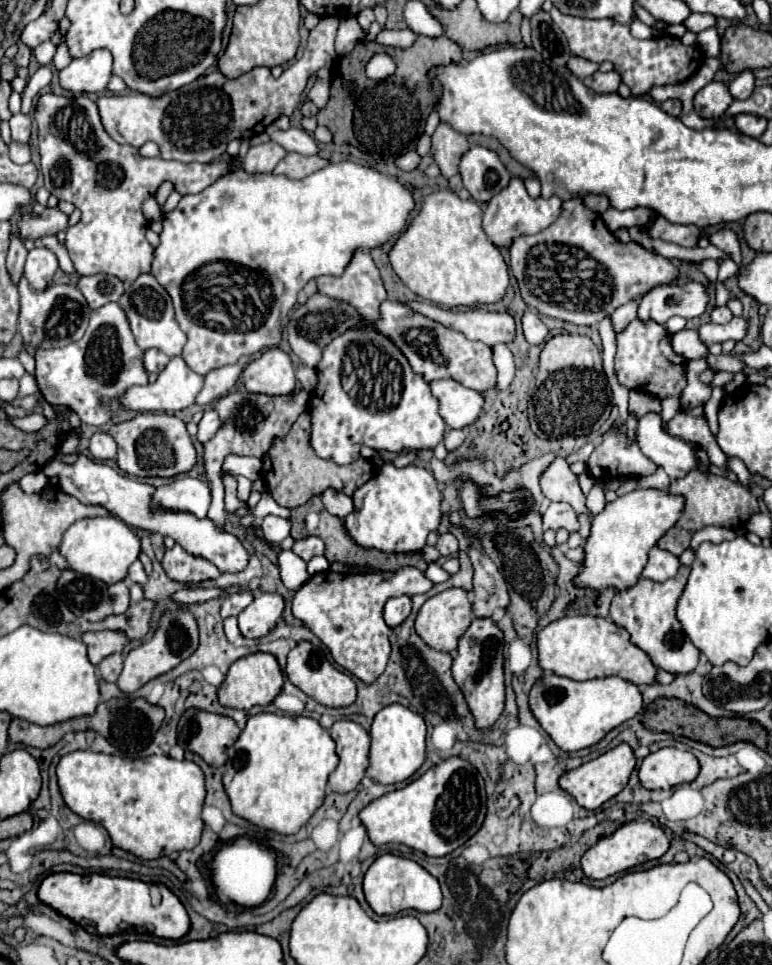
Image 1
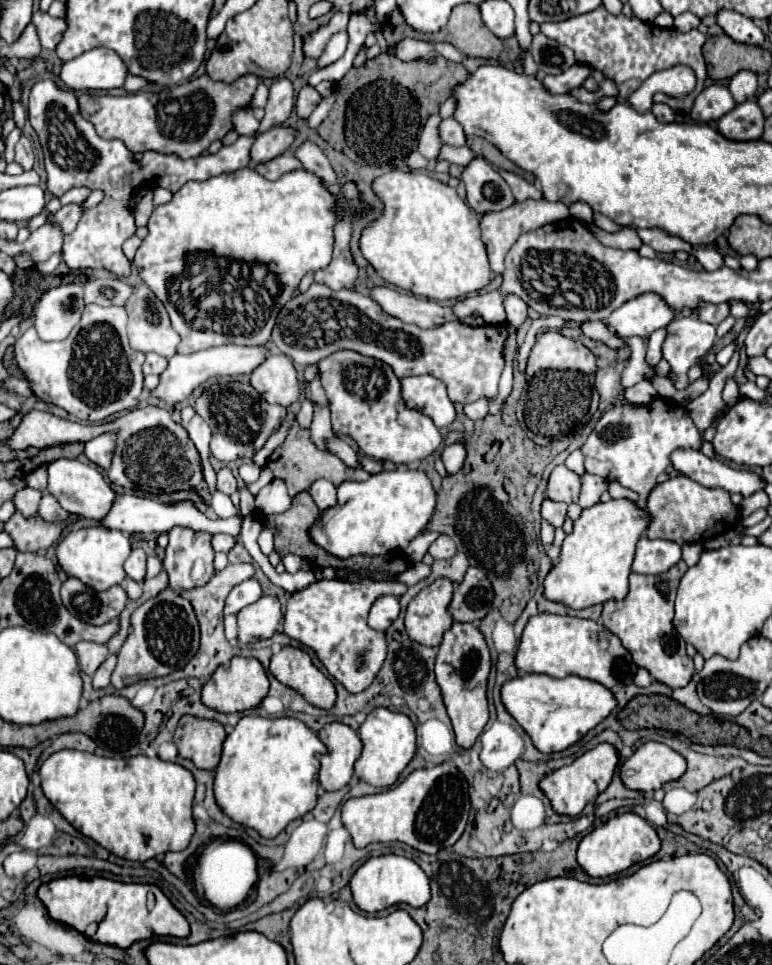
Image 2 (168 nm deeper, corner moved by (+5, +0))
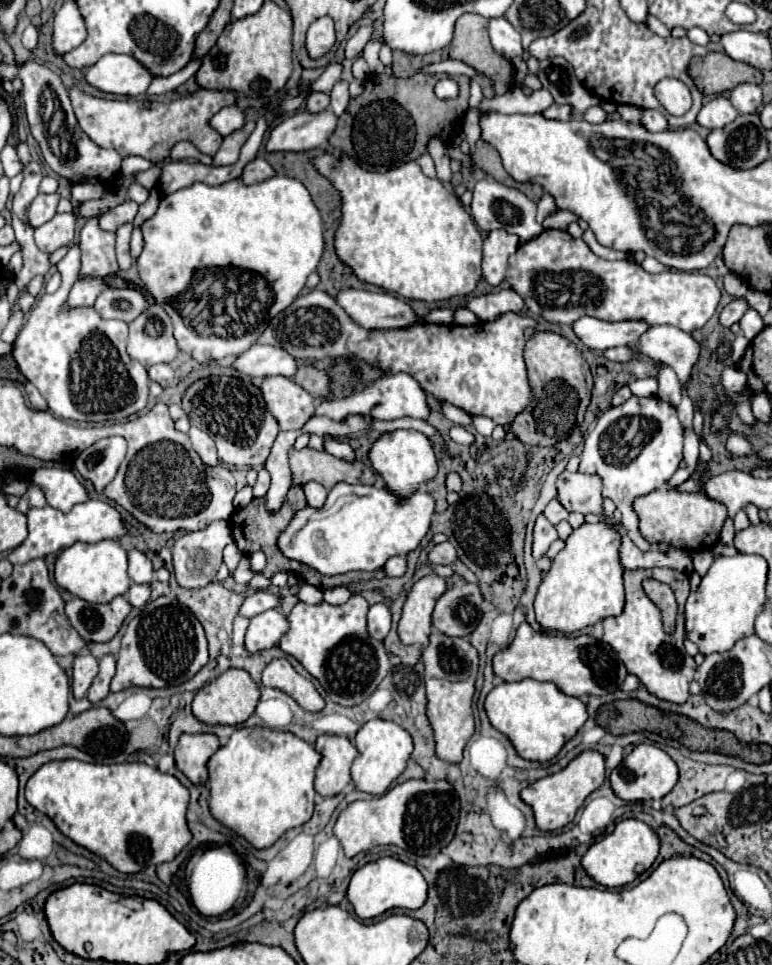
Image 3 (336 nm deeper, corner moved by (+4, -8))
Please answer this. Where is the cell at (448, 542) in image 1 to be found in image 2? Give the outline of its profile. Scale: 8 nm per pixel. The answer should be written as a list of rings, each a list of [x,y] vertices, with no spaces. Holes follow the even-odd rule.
[[[440,534],[432,544],[430,544],[430,550],[428,550],[434,558],[452,558],[456,554],[456,546],[454,542],[450,540],[450,536],[444,536]]]

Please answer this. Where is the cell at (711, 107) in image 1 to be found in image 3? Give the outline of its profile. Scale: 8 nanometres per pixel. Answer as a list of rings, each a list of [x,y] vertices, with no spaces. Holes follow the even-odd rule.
[[[717,96],[713,100],[709,100],[699,116],[697,116],[697,124],[713,130],[713,128],[723,128],[727,124],[731,124],[737,118],[737,110],[733,108],[733,104],[725,98],[725,96]]]

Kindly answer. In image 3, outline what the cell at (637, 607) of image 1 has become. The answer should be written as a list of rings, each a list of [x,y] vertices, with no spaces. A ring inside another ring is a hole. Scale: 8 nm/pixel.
[[[637,568],[637,570],[625,570],[625,608],[615,618],[603,620],[603,642],[609,644],[619,660],[625,664],[629,674],[635,674],[641,684],[657,698],[673,702],[673,704],[685,704],[689,694],[689,684],[695,674],[695,660],[685,652],[683,648],[683,628],[677,628],[673,634],[665,634],[661,624],[661,610],[647,598],[643,592],[641,582],[645,578],[657,578],[659,582],[665,582],[675,590],[675,594],[689,594],[689,576],[685,572],[677,572],[673,568]]]

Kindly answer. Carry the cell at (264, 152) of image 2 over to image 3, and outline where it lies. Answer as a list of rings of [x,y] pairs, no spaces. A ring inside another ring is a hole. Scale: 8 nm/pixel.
[[[301,110],[273,126],[265,150],[267,152],[313,150],[327,144],[335,128],[337,116],[331,110],[323,110],[317,114]]]

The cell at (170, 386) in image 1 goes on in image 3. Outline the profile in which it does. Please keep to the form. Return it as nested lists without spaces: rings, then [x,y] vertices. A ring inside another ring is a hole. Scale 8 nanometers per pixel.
[[[253,344],[247,352],[243,352],[233,366],[247,376],[287,376],[291,378],[297,372],[299,360],[291,354],[283,352],[283,348]]]

